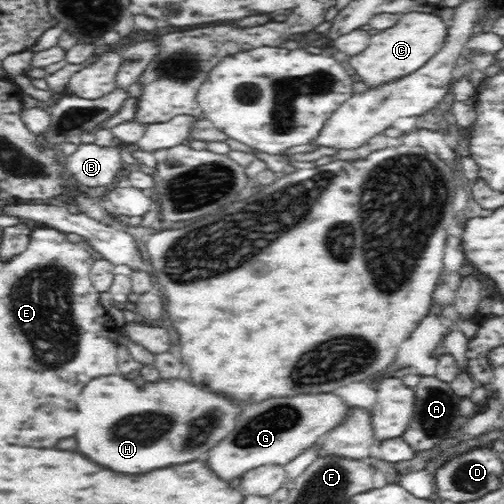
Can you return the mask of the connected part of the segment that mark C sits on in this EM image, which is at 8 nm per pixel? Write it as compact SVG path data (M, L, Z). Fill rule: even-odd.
M431 12L404 13L396 24L372 35L368 46L362 52L350 56L346 65L356 79L361 80L367 87L406 76L426 64L443 47L448 27L449 24L444 23L440 16L434 16Z

